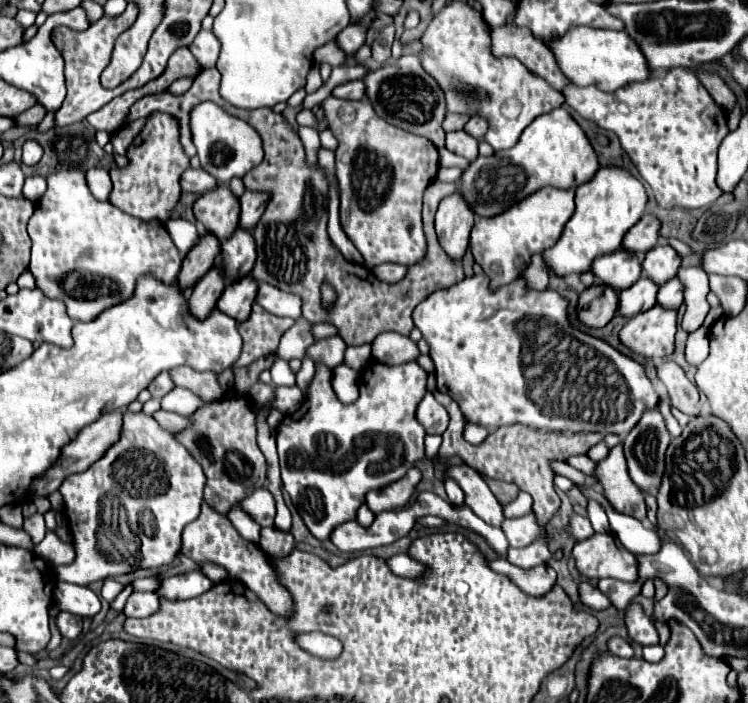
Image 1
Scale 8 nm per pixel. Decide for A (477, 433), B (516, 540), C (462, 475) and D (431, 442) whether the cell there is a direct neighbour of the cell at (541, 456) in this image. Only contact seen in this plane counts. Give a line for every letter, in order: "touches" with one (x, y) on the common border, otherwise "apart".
A: touches (468, 441)
B: touches (537, 521)
C: touches (473, 469)
D: touches (440, 444)

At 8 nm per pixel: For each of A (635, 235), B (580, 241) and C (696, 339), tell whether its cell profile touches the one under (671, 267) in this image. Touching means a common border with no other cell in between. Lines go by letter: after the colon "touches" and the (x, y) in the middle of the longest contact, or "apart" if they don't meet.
A: touches (650, 248)
B: apart
C: apart

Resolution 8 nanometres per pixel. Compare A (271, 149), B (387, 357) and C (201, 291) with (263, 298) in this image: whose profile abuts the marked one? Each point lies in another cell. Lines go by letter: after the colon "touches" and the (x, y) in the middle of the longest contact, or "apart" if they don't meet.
A: touches (285, 291)
B: apart
C: apart

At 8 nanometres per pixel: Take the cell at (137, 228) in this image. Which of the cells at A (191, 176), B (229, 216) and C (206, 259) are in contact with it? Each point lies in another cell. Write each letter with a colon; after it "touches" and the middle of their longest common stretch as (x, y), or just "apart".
A: apart
B: apart
C: touches (179, 270)

